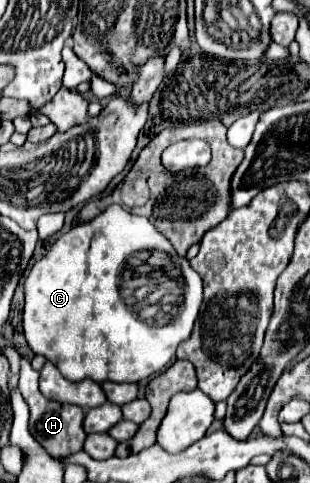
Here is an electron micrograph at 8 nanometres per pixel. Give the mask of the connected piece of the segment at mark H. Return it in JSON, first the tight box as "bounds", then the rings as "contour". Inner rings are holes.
{"bounds":[19,357,85,457],"contour":[[[21,357],[21,377],[19,377],[19,389],[31,409],[31,419],[29,419],[29,431],[31,435],[53,455],[53,457],[67,457],[71,453],[79,453],[85,443],[85,431],[83,431],[83,409],[77,405],[67,405],[59,401],[49,401],[41,395],[39,391],[39,373],[31,367],[31,361]]]}

